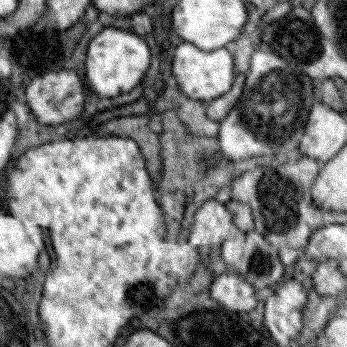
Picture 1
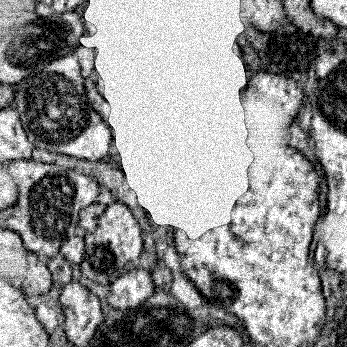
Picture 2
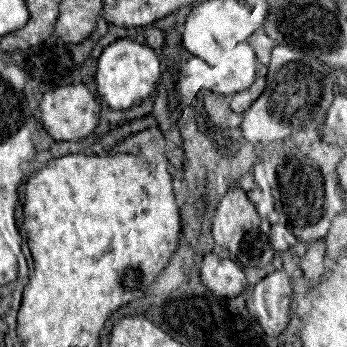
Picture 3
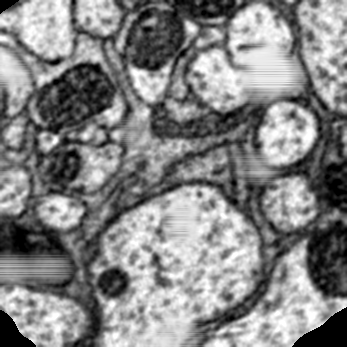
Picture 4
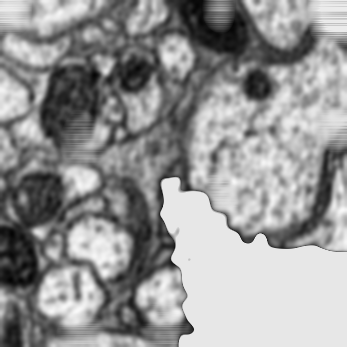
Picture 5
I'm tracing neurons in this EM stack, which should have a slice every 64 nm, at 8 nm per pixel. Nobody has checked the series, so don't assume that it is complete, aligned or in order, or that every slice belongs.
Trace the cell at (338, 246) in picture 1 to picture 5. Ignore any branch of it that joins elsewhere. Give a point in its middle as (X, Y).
(33, 54)

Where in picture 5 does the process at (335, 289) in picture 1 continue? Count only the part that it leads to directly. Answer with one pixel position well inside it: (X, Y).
(91, 33)

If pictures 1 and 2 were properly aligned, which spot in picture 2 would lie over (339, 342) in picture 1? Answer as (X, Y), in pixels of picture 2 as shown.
(26, 341)

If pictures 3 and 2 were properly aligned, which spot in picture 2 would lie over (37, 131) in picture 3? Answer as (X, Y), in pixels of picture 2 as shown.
(302, 119)

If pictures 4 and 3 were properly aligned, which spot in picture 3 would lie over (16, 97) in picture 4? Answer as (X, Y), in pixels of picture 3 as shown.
(338, 235)

